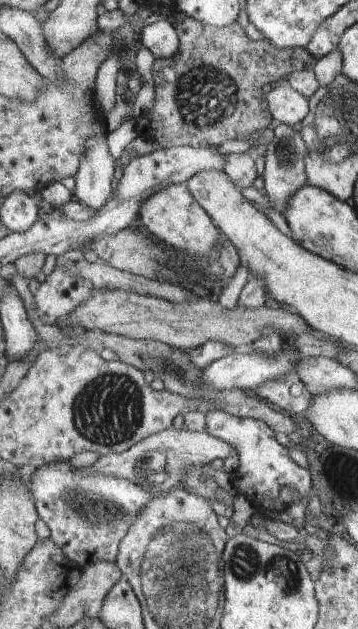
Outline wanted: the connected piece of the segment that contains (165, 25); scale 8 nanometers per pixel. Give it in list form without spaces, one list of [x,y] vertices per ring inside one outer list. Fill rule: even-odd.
[[[167,17],[148,24],[140,31],[142,45],[146,46],[157,58],[171,58],[181,46],[180,30],[174,27]]]

